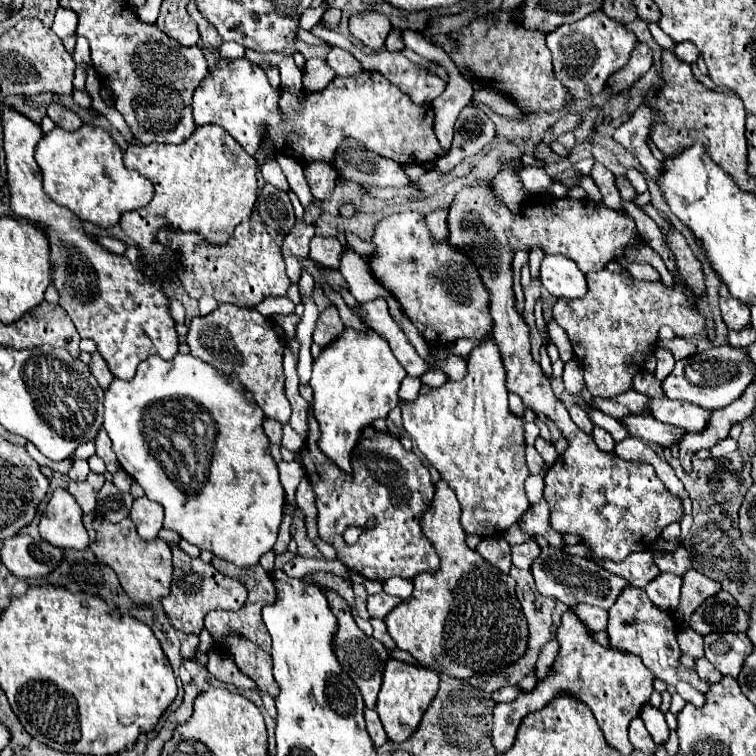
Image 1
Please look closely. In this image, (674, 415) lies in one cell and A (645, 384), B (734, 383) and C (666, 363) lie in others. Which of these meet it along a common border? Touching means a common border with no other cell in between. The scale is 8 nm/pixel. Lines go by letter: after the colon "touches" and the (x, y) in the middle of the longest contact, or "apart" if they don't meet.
A: touches (657, 397)
B: touches (690, 402)
C: apart

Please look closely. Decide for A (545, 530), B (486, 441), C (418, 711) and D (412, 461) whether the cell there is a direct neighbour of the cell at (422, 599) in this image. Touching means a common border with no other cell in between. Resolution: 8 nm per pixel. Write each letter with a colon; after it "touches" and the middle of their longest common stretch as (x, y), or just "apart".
A: apart
B: touches (459, 504)
C: touches (428, 668)
D: touches (428, 539)

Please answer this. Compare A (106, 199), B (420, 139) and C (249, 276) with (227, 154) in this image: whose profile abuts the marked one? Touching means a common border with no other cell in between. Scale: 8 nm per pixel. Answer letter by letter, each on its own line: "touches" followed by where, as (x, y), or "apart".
A: touches (141, 175)
B: touches (229, 135)
C: touches (198, 234)

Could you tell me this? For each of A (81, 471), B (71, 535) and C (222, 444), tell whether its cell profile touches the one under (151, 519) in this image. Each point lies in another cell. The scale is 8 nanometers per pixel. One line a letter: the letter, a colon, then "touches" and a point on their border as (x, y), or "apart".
A: apart
B: apart
C: touches (161, 505)

